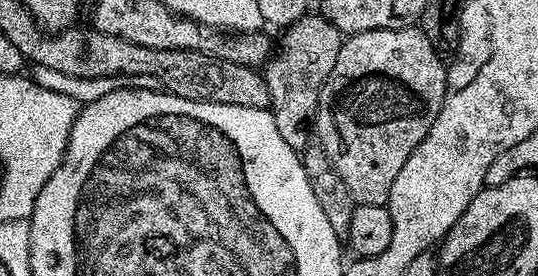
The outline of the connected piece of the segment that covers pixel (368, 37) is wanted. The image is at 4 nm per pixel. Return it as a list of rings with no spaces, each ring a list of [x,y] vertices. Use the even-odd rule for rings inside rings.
[[[418,26],[373,29],[344,38],[337,65],[323,82],[313,131],[356,204],[386,204],[401,165],[441,113],[447,68],[444,56]]]

